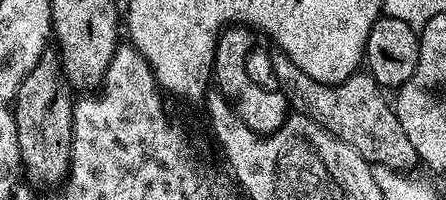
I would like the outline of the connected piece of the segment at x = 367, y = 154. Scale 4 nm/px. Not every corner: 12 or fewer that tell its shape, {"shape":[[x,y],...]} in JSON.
{"shape":[[269,60],[294,113],[369,165],[418,167],[411,138],[372,76],[315,82]]}

